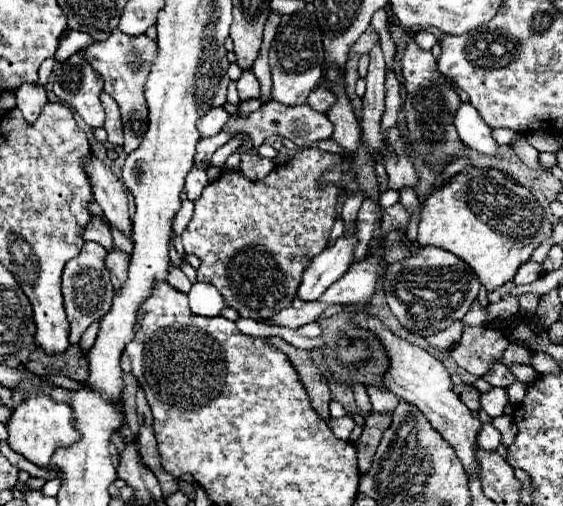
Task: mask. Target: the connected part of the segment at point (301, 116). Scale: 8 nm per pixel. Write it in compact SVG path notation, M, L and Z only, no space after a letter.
M268 102L268 104L262 104L262 108L246 118L236 118L236 116L230 116L228 124L224 126L222 132L218 132L216 136L210 136L208 140L200 140L198 142L198 152L194 156L194 166L200 168L200 170L206 170L210 166L210 160L212 160L212 154L222 146L226 144L234 134L238 132L246 132L248 136L252 136L253 147L252 151L257 153L258 148L270 136L284 136L284 138L290 138L296 146L300 148L306 148L310 146L312 142L316 140L322 140L322 138L330 138L332 132L334 132L334 126L332 122L328 120L328 116L324 116L322 112L316 112L312 110L308 104L302 104L302 106L296 106L296 108L284 108L284 104L276 104L276 102Z

